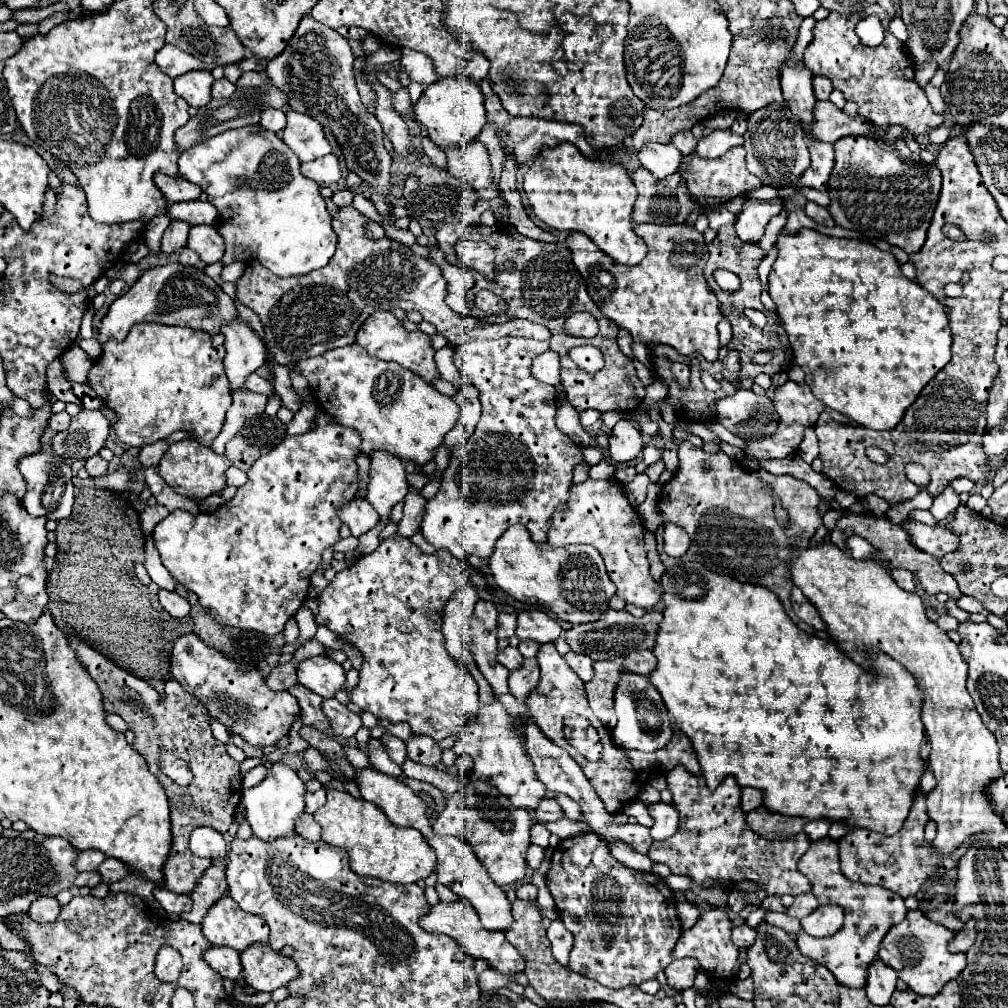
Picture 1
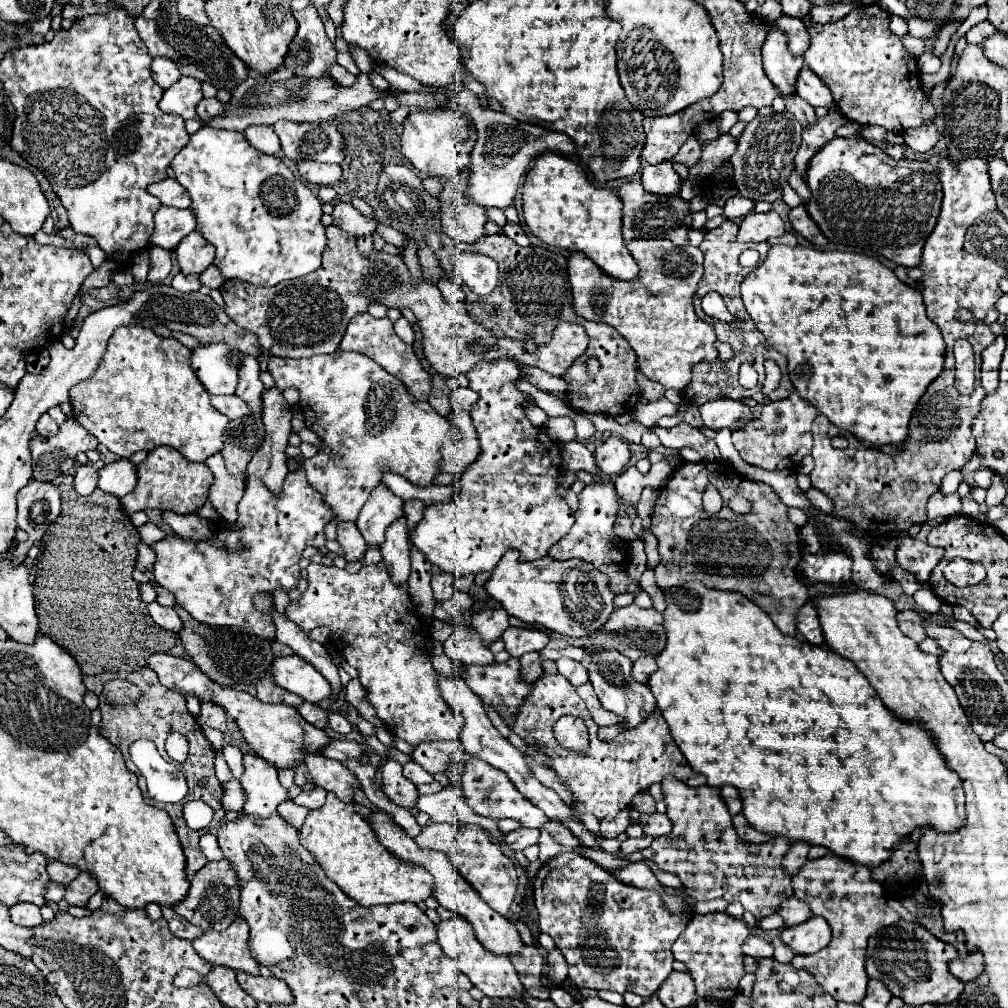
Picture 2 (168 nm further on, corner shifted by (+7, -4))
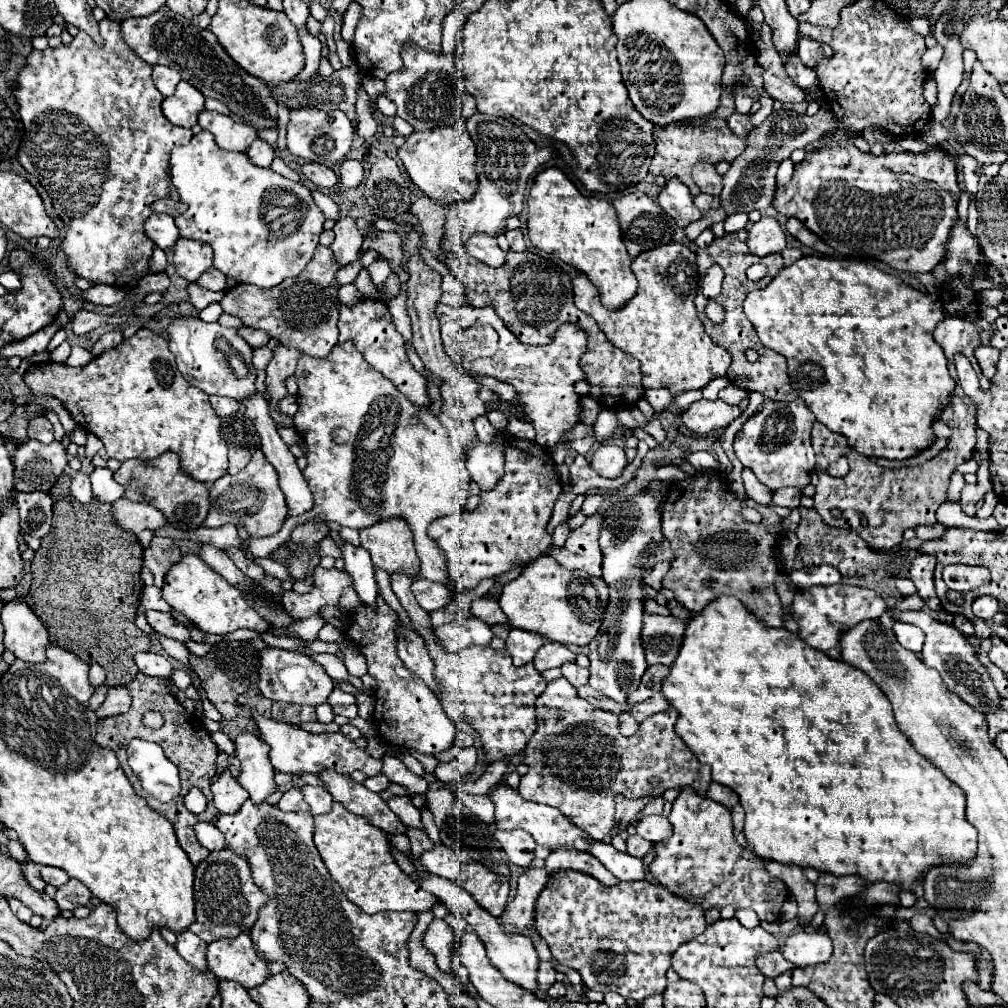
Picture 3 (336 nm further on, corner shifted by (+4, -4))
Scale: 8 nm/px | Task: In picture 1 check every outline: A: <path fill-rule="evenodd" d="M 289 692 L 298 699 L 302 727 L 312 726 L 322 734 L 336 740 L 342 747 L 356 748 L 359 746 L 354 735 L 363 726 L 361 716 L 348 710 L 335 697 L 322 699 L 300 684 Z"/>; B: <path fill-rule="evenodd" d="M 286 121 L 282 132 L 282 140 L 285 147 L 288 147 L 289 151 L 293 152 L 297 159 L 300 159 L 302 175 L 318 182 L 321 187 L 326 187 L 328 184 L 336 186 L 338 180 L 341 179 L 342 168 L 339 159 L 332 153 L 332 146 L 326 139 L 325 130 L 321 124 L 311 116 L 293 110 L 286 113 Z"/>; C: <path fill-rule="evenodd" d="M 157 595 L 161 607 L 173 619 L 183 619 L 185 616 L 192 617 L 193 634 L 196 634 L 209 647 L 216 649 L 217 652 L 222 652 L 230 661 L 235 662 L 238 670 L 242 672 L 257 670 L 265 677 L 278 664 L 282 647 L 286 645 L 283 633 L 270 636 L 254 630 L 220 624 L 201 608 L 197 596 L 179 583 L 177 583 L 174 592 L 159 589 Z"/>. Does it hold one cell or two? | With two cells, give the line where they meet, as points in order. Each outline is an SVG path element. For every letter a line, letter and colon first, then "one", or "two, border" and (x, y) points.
A: two, border (323, 699), (321, 701), (321, 710), (329, 721), (331, 729), (337, 735), (353, 737)
B: two, border (331, 153), (316, 158), (301, 163)
C: two, border (174, 591), (189, 603), (189, 615)

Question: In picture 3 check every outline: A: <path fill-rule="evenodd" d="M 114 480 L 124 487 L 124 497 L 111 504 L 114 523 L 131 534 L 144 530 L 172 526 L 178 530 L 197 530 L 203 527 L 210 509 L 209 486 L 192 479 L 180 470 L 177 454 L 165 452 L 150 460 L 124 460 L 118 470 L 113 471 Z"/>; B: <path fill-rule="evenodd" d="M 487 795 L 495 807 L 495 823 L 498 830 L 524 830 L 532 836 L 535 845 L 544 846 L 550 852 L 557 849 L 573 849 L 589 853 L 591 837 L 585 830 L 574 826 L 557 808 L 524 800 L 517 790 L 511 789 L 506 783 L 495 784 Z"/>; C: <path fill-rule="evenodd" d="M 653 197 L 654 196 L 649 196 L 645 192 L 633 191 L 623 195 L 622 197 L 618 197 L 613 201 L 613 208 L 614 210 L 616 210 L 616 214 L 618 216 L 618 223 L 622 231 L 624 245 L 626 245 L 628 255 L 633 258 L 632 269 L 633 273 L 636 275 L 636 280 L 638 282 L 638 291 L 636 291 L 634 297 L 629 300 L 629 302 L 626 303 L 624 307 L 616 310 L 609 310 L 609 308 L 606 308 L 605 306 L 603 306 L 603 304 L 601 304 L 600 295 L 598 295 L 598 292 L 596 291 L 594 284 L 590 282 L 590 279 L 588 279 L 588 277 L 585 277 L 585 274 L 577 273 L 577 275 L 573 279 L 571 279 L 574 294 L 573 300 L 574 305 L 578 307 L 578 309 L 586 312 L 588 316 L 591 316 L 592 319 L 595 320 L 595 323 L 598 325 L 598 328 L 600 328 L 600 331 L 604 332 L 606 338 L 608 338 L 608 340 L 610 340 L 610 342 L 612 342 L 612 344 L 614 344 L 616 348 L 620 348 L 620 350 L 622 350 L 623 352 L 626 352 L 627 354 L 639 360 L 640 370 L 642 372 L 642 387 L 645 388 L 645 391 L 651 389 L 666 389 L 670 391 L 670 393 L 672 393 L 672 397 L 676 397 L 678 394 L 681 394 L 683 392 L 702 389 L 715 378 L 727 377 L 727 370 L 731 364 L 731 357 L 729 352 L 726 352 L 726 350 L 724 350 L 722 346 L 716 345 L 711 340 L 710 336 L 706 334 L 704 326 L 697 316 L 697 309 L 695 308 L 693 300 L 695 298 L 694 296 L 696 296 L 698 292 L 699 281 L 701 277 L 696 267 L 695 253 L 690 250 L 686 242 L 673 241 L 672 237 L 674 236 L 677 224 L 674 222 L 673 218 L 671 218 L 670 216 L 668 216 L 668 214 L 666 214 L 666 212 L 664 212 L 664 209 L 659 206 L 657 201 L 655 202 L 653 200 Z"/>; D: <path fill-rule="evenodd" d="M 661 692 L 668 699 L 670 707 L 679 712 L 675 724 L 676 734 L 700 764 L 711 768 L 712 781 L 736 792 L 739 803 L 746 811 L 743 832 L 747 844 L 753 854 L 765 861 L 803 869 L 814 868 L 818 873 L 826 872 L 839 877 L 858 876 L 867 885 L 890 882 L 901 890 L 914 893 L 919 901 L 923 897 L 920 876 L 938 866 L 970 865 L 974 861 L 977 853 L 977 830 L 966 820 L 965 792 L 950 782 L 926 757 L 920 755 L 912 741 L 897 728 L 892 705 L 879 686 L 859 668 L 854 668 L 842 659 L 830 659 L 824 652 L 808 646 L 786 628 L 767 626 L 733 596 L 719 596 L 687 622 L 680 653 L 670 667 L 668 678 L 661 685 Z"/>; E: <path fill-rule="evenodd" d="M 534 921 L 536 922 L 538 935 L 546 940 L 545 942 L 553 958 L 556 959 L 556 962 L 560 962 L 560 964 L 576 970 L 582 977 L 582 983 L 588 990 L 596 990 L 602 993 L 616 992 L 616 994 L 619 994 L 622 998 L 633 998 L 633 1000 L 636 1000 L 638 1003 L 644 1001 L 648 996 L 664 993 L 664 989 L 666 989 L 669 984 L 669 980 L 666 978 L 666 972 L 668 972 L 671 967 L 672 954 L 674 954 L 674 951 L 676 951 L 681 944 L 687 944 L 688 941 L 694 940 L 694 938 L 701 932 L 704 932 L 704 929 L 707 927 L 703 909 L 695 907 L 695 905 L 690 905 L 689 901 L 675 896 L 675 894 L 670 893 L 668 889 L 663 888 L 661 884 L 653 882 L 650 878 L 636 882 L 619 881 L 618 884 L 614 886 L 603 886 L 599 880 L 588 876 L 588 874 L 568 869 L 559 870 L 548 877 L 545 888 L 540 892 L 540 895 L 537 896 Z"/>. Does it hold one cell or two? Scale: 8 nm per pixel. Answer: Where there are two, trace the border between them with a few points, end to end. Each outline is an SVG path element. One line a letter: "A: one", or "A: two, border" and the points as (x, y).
A: two, border (124, 497), (134, 501), (151, 503), (165, 517), (169, 525)
B: one
C: two, border (672, 241), (642, 251), (633, 259)
D: one
E: one

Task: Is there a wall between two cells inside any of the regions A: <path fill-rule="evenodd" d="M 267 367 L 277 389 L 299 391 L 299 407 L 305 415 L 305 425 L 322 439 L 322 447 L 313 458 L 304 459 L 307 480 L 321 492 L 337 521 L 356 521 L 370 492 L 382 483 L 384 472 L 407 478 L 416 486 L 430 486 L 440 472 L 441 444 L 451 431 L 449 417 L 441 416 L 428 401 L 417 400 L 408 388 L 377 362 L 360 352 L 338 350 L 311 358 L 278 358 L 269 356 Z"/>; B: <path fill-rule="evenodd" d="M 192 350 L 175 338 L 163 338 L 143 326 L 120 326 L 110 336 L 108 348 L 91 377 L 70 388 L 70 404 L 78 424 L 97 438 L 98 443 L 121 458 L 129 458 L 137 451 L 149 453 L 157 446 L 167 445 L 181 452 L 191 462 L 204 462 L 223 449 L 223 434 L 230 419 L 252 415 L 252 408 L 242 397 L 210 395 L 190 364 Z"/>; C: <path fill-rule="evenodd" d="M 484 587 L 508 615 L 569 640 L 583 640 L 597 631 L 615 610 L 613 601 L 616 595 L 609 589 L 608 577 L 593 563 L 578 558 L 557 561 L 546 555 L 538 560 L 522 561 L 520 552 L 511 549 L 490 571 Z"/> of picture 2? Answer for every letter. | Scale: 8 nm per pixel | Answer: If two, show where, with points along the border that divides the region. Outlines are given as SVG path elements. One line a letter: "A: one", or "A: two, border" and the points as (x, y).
A: one
B: two, border (210, 395), (210, 403), (229, 419)
C: one

